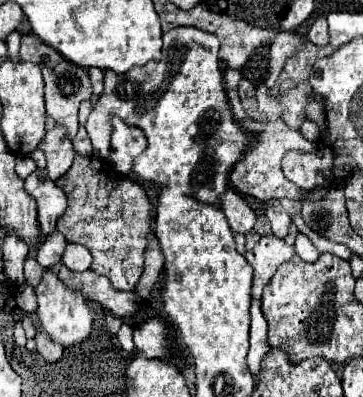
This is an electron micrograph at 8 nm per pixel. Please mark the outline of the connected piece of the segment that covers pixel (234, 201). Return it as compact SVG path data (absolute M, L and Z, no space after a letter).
M228 189L226 191L226 197L222 201L222 211L232 227L234 233L250 233L254 223L256 223L256 213L250 209L250 205L234 191L234 189Z

